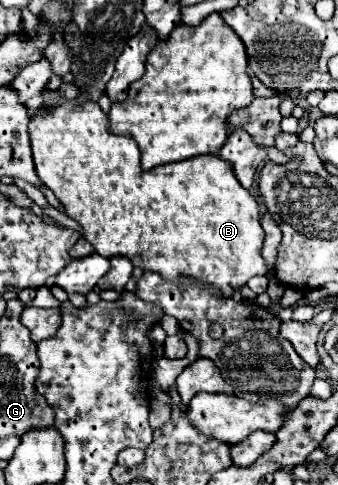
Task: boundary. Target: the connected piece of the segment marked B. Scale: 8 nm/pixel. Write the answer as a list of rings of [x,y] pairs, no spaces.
[[[44,90],[42,98],[46,104],[52,102],[54,106],[42,106],[30,118],[28,130],[36,174],[64,204],[66,214],[82,226],[82,236],[100,256],[128,256],[134,266],[158,272],[170,282],[174,282],[178,274],[188,274],[206,284],[214,284],[224,296],[244,286],[248,278],[270,270],[260,256],[264,230],[260,226],[258,202],[236,180],[232,164],[220,156],[204,154],[156,166],[146,172],[140,168],[136,140],[132,136],[112,134],[110,118],[96,102],[88,100],[86,104],[76,104],[76,100],[66,100],[58,90]]]

